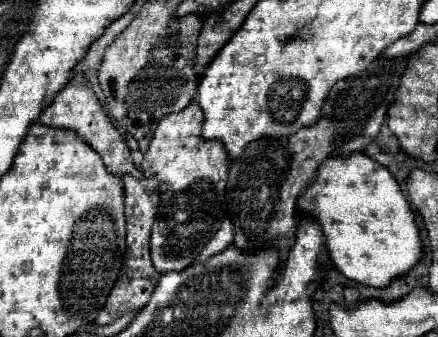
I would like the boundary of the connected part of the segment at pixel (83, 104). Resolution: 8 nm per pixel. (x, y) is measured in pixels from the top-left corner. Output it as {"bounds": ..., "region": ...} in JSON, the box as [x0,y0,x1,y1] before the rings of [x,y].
{"bounds":[39,73,143,179],"region":[[[75,73],[67,81],[67,85],[57,93],[55,101],[41,113],[41,119],[39,121],[43,125],[49,125],[49,127],[69,127],[69,129],[75,129],[103,157],[103,163],[105,163],[107,171],[111,171],[115,175],[129,173],[135,179],[141,179],[143,177],[143,173],[133,165],[131,151],[125,145],[119,129],[111,123],[109,115],[103,111],[99,99],[95,97],[95,91],[91,89],[89,79],[83,73]]]}

